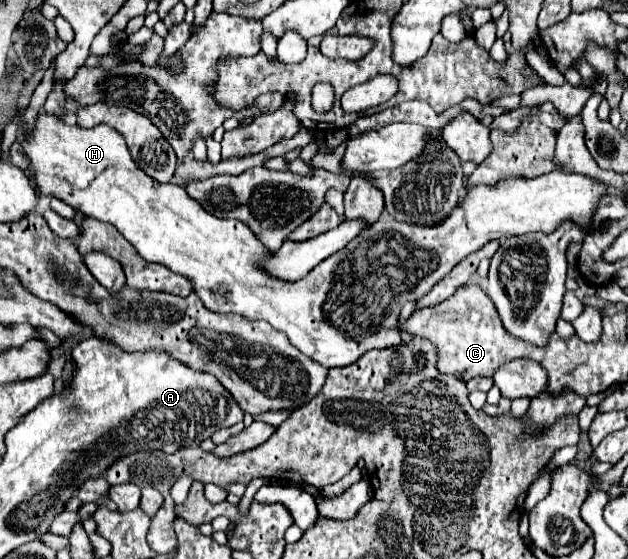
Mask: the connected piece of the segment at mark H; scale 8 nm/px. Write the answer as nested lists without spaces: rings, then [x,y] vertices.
[[[41,112],[33,134],[23,138],[23,148],[31,160],[35,184],[39,186],[41,194],[59,196],[65,204],[75,208],[75,212],[83,212],[83,216],[93,216],[95,220],[113,224],[143,260],[163,264],[169,270],[191,278],[195,294],[209,310],[237,312],[251,320],[265,320],[275,330],[287,334],[295,348],[325,368],[343,368],[359,360],[369,350],[399,346],[401,334],[395,324],[401,308],[407,302],[425,296],[441,278],[451,272],[451,268],[455,268],[455,264],[459,264],[471,252],[481,250],[487,242],[529,232],[553,232],[563,220],[571,220],[573,224],[589,230],[593,226],[591,220],[595,216],[595,208],[607,194],[605,182],[563,170],[553,170],[531,180],[509,178],[497,182],[495,186],[475,186],[467,190],[463,202],[439,226],[419,228],[417,224],[395,222],[383,214],[373,226],[365,228],[355,240],[351,240],[351,244],[335,252],[335,256],[323,260],[319,268],[313,268],[305,280],[283,282],[271,278],[259,268],[259,260],[267,256],[267,250],[243,222],[219,220],[205,212],[199,202],[189,198],[181,186],[159,184],[151,180],[151,176],[137,168],[123,136],[113,128],[105,124],[89,130],[67,126],[63,120]]]

